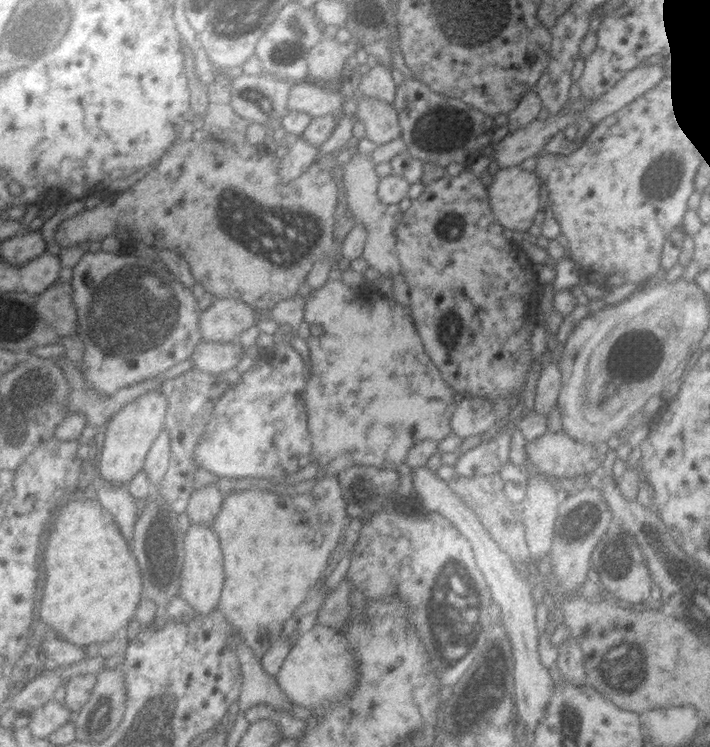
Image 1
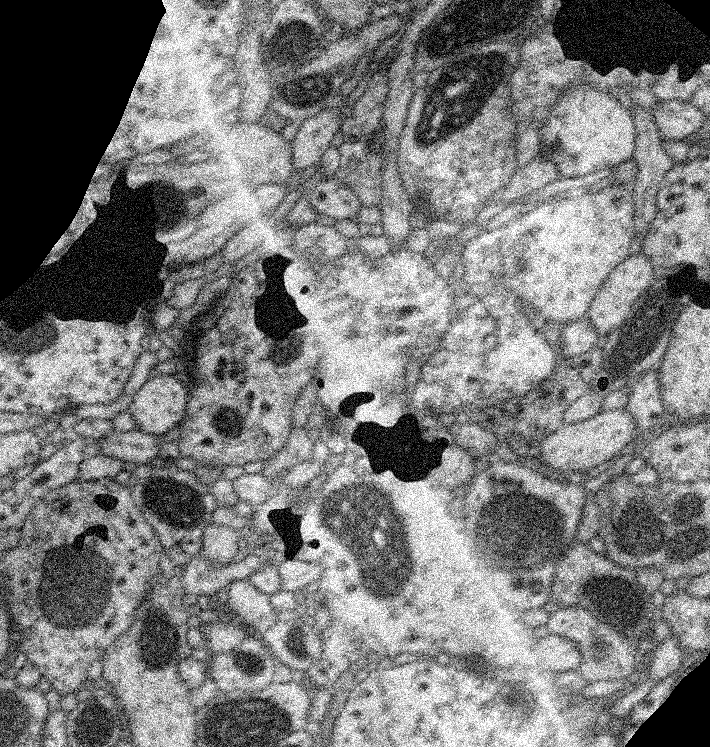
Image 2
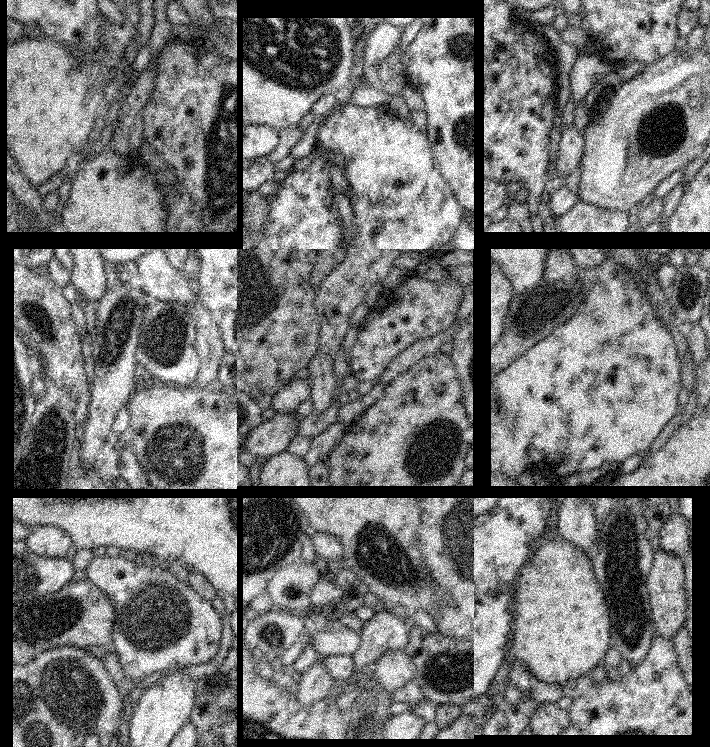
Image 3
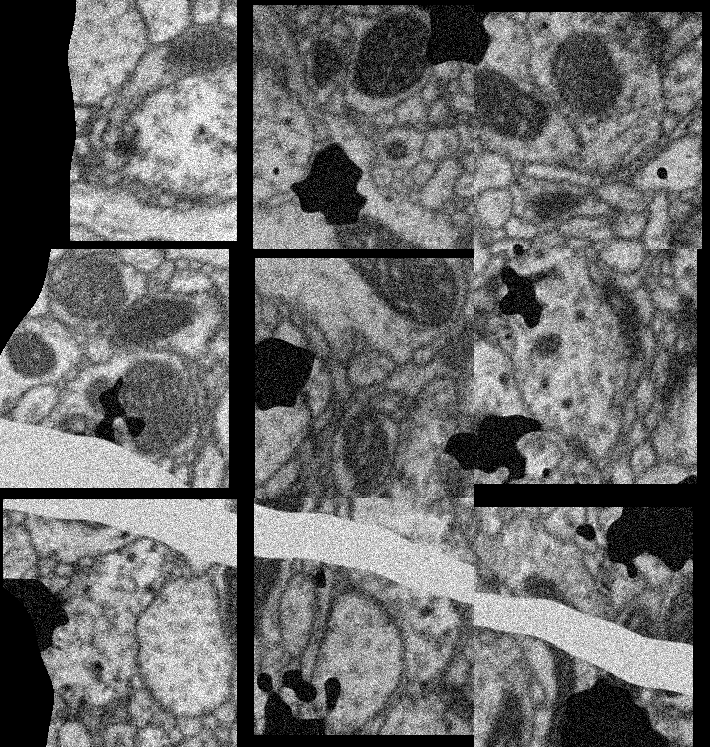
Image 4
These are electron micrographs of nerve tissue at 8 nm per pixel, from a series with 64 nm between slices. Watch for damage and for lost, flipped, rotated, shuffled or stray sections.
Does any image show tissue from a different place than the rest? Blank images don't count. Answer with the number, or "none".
none

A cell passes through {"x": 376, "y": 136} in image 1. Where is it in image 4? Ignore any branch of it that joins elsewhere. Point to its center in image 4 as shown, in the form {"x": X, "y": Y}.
{"x": 494, "y": 208}

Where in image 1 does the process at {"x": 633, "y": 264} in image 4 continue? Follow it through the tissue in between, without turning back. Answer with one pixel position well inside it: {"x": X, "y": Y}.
{"x": 514, "y": 193}

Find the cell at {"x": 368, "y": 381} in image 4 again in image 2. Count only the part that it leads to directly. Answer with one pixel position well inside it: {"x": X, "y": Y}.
{"x": 453, "y": 466}

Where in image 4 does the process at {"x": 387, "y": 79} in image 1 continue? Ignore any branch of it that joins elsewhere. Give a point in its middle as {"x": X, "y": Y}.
{"x": 490, "y": 170}

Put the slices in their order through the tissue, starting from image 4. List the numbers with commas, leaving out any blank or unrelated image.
4, 3, 2, 1

